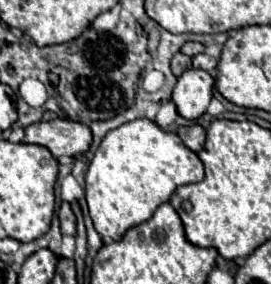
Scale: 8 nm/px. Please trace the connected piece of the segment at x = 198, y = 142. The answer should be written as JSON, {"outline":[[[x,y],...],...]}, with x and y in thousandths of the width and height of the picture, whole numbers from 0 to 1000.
{"outline":[[[738,440],[657,447],[649,468],[657,468],[657,482],[679,496],[679,511],[694,525],[708,525],[716,539],[738,539],[745,532],[745,518],[753,518],[753,475],[760,475],[753,447],[738,447]]]}

